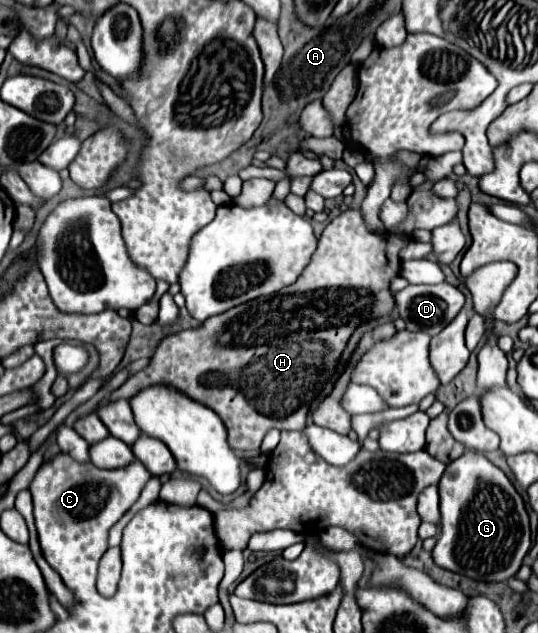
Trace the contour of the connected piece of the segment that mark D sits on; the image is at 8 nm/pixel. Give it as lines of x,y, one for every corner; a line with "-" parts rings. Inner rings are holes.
447,281
439,283
439,285
407,285
403,291
395,293
395,305
399,311
399,317
405,321
405,329
407,331
423,331
427,335
437,335
439,331
443,331
461,311
465,303
463,293
449,285

